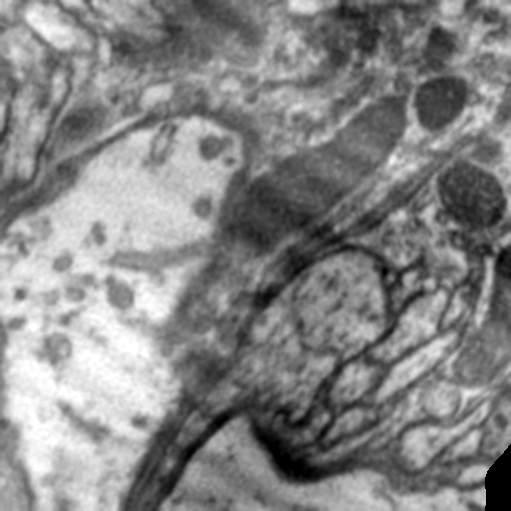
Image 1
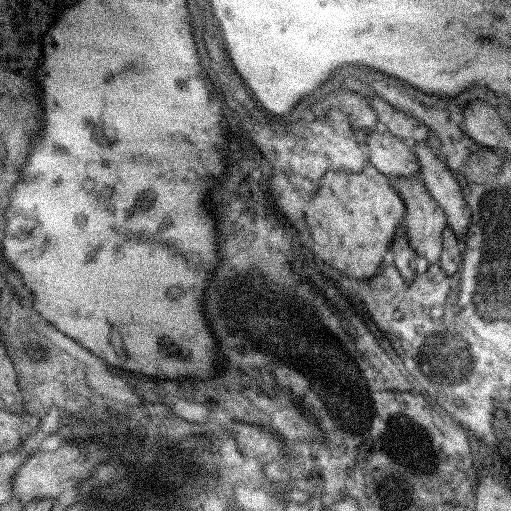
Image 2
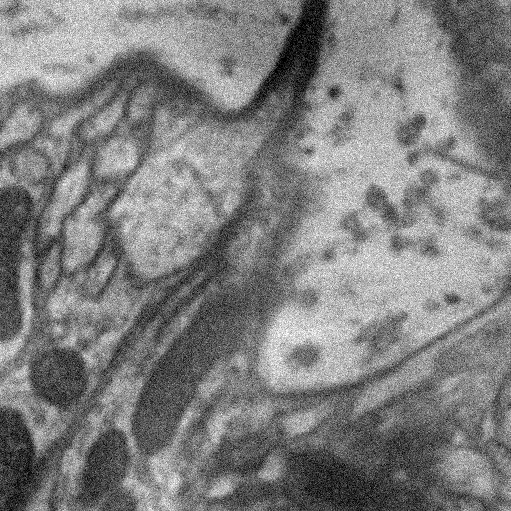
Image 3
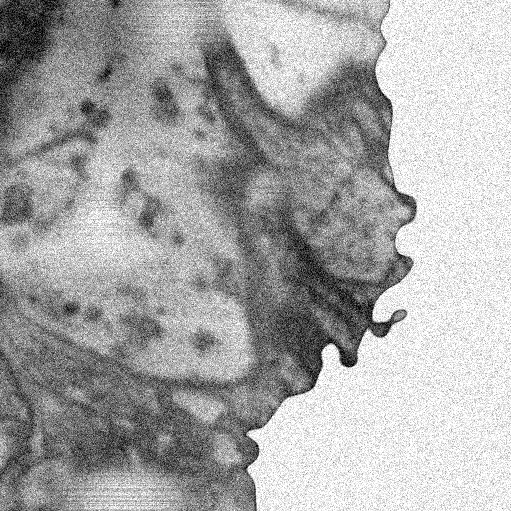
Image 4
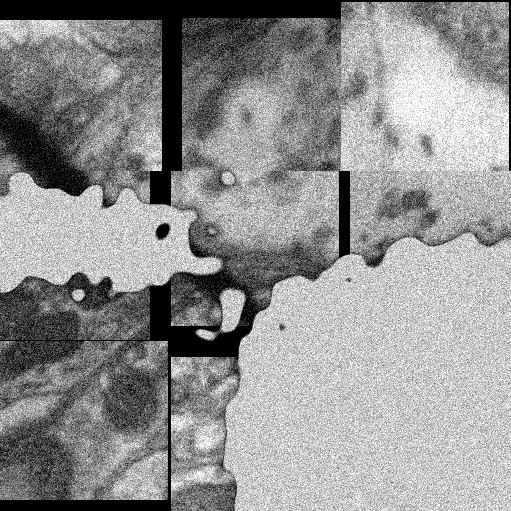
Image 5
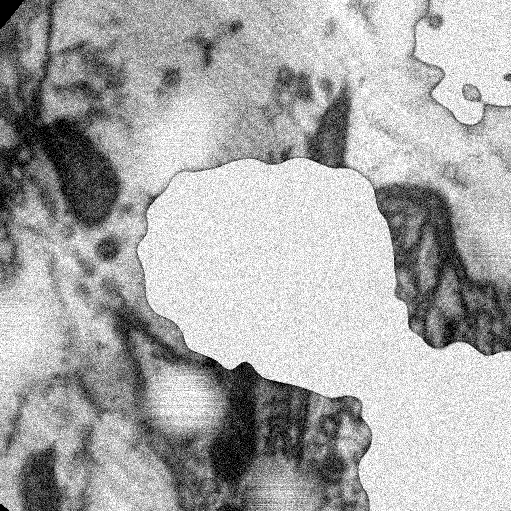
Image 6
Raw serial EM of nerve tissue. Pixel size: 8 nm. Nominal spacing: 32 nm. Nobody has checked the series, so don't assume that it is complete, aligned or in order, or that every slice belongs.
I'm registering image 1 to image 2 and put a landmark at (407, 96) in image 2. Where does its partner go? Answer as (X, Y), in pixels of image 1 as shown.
(351, 451)

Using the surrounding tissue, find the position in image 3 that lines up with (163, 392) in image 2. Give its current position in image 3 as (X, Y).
(324, 402)

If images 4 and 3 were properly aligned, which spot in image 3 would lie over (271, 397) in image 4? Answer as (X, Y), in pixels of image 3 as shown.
(232, 408)

